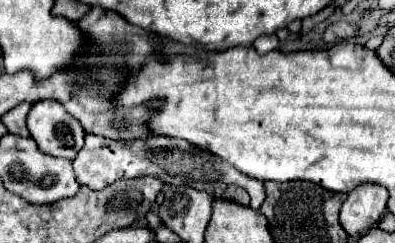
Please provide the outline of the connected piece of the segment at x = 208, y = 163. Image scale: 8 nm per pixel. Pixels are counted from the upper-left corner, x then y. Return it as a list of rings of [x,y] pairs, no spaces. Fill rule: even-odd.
[[[87,134],[85,146],[79,150],[77,158],[73,160],[73,170],[75,170],[77,182],[83,186],[89,186],[91,190],[103,190],[105,186],[113,184],[115,180],[123,180],[123,178],[157,176],[165,184],[191,186],[197,190],[215,190],[221,184],[241,186],[249,192],[249,196],[253,200],[253,210],[257,210],[261,206],[261,202],[265,200],[265,186],[261,180],[241,174],[235,166],[227,164],[225,160],[217,158],[215,154],[201,150],[181,138],[157,136],[151,140],[127,142],[127,140],[107,140],[107,138],[99,138],[95,134]]]

